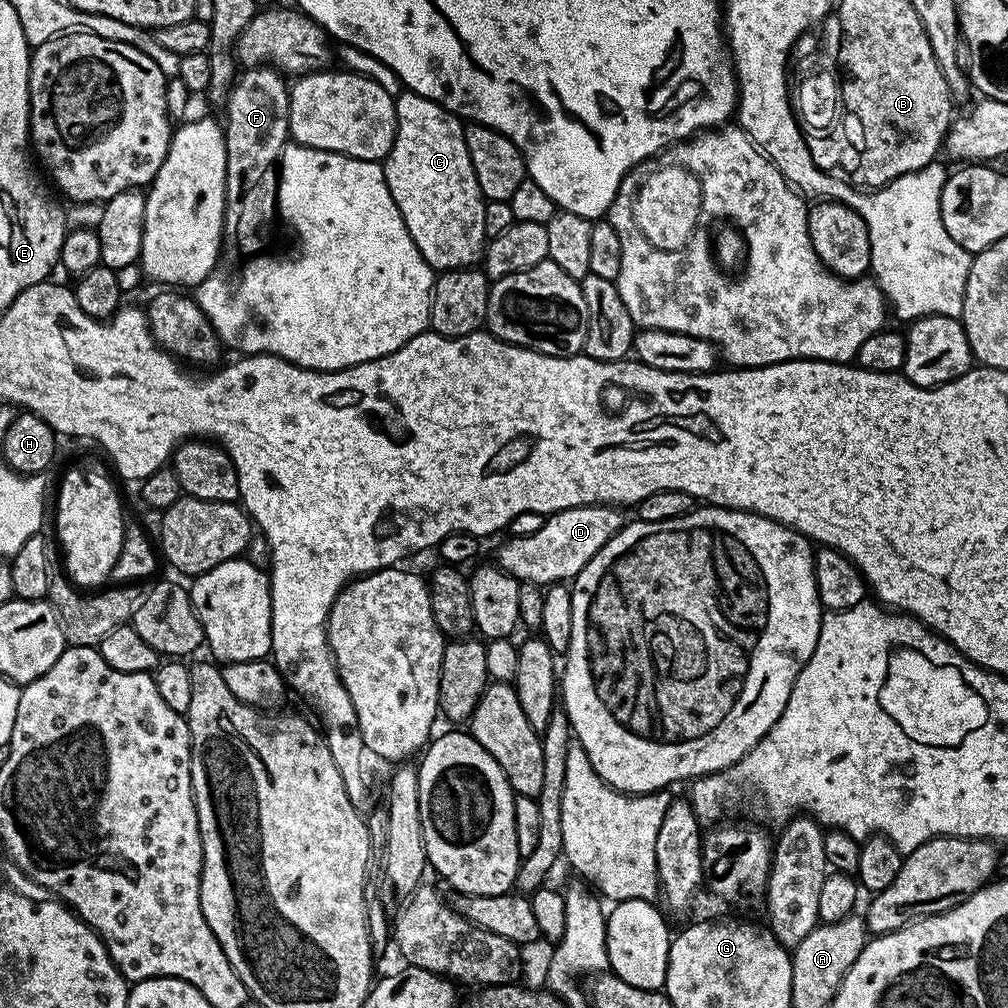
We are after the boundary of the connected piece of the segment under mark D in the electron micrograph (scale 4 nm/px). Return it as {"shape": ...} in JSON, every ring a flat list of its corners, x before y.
{"shape":[[587,504,581,508,567,508,561,512,551,513,545,519,544,525,538,530,534,530,534,534,526,534,525,536,509,535,507,537,508,541,496,552,495,563,503,572,525,584,551,586,571,582,586,566,586,562,590,562,590,558,594,558,594,554,598,554,598,550,602,550,602,546,606,546,606,542,610,542,610,538,614,534,618,534,620,529,624,527,626,517,620,512,623,511,616,506]]}

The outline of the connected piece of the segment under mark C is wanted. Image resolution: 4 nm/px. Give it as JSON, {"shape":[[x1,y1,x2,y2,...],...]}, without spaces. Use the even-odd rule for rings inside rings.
{"shape":[[401,91,400,95,395,97,395,102,396,137,390,154,382,163,388,189,402,214,402,222,406,222,410,238,433,270,451,270,475,265,485,254,486,201,474,174,474,162,470,162,470,150,464,137,465,125,461,117,448,112,430,98,422,98,417,92]]}

